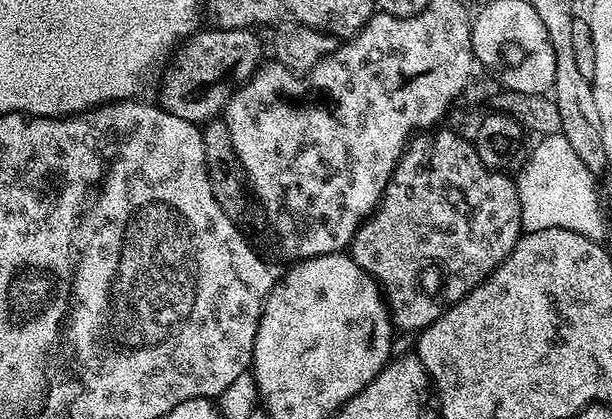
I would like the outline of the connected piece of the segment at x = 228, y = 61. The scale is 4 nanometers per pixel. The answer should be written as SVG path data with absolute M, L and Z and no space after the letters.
M210 27L210 32L198 31L188 42L182 43L174 51L163 75L160 77L161 100L160 107L166 108L175 118L183 118L187 122L201 126L206 120L220 117L229 105L229 99L234 92L246 84L257 73L263 63L261 57L261 40L252 28L219 28Z

